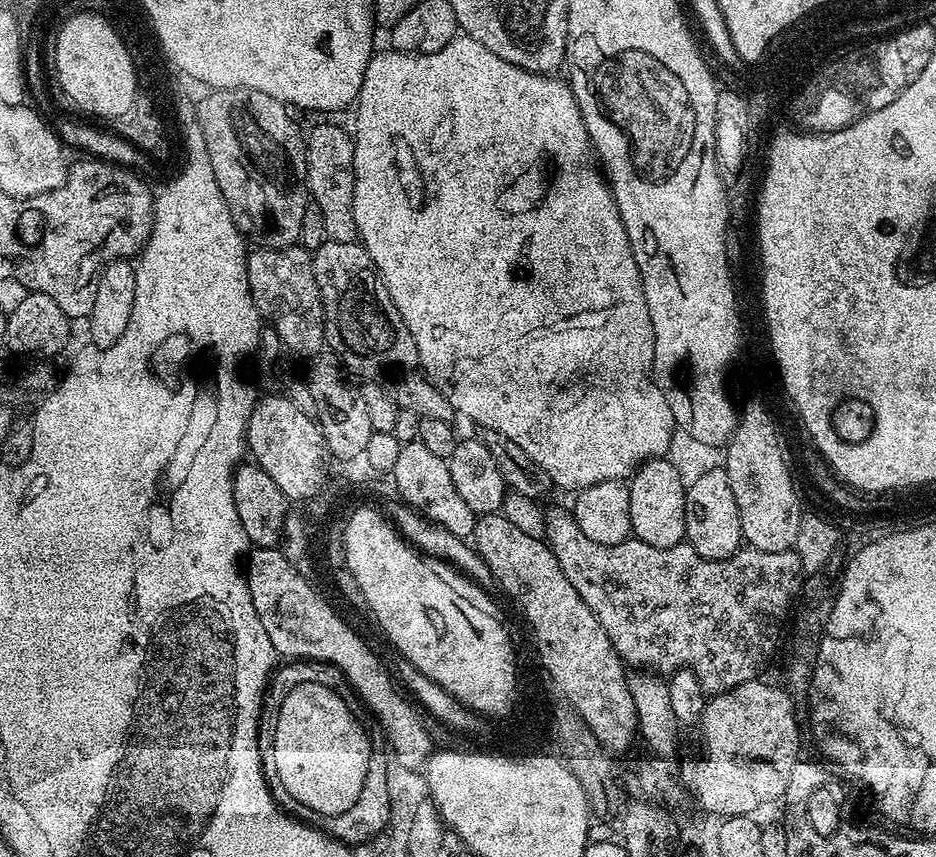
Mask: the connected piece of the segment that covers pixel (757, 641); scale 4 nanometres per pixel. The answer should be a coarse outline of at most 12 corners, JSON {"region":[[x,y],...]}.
{"region":[[567,507],[546,543],[625,665],[748,654],[757,679],[778,560],[741,546],[602,546]]}

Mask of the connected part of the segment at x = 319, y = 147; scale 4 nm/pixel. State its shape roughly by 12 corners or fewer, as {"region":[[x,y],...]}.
{"region":[[336,124],[306,136],[306,182],[334,242],[356,240],[354,146]]}

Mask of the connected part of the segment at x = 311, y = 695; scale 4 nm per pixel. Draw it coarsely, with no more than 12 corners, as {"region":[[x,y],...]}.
{"region":[[321,684],[278,710],[274,766],[320,818],[349,812],[374,762],[357,713]]}

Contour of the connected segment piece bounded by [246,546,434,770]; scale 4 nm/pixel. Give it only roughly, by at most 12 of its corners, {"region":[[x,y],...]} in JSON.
{"region":[[276,546],[246,575],[284,658],[338,666],[402,768],[434,745],[385,661]]}

